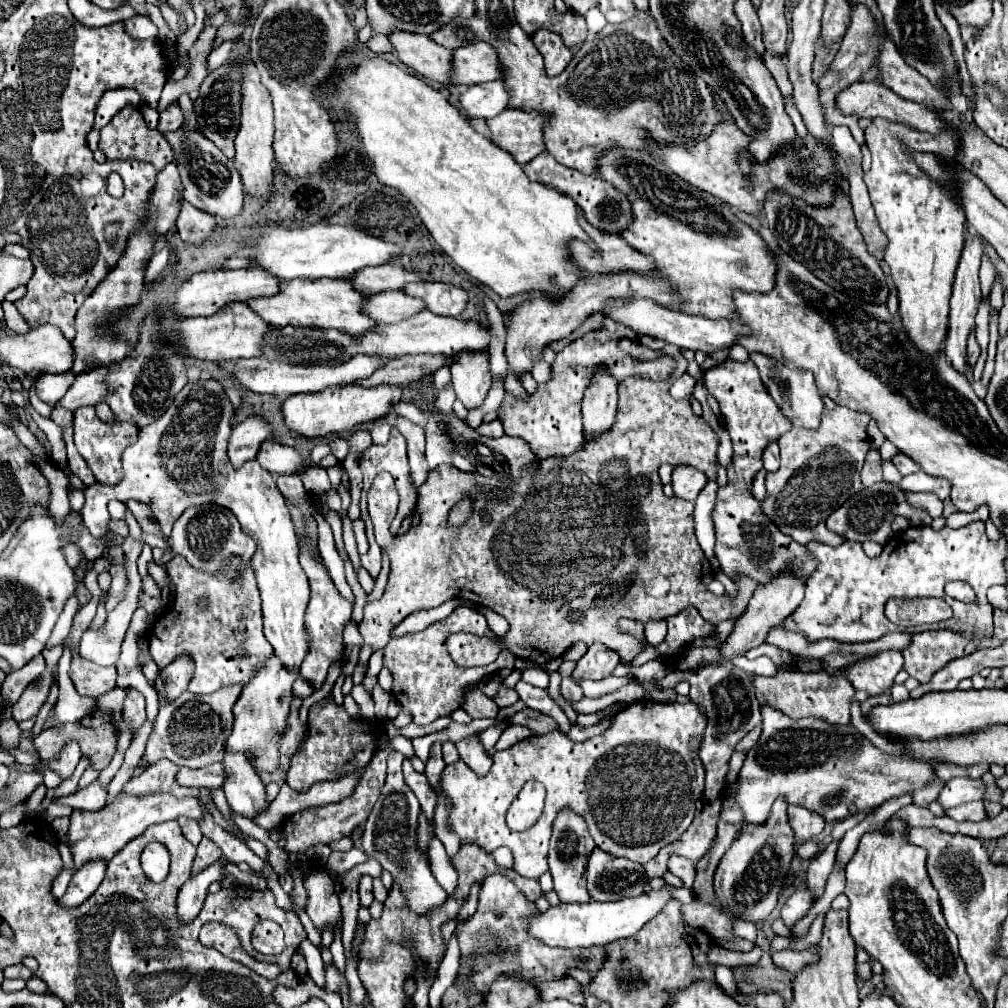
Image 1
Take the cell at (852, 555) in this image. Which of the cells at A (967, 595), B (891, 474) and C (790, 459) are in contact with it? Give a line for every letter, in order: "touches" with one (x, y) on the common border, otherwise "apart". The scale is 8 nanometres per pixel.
A: touches (957, 598)
B: apart
C: touches (825, 543)

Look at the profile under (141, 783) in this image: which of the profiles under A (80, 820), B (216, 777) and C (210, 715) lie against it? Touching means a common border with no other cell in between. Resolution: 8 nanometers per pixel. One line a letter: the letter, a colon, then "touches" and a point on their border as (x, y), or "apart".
A: touches (166, 794)
B: touches (181, 784)
C: touches (159, 760)

